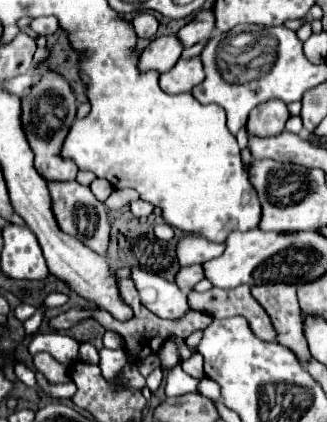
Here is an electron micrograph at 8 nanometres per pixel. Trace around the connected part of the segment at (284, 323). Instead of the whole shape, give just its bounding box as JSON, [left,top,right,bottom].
[252,285,310,363]

